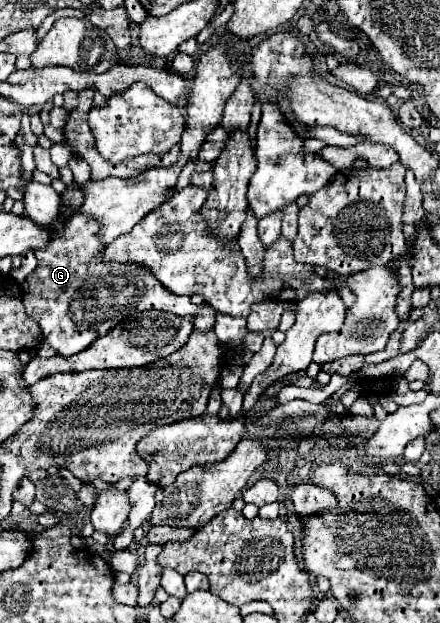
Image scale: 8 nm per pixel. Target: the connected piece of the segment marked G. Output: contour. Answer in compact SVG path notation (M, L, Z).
M75 212L69 218L65 228L67 230L63 230L63 232L55 234L55 238L51 238L47 248L35 250L37 268L27 276L27 290L23 294L25 312L35 322L39 322L45 342L51 344L59 356L73 356L73 354L87 350L87 346L91 346L91 342L95 342L95 338L107 334L121 320L133 316L135 312L161 310L161 312L173 312L177 316L189 316L189 314L197 316L201 312L203 306L191 304L189 296L171 294L151 274L151 270L143 270L143 266L135 266L133 262L123 264L123 262L107 262L105 258L99 258L99 254L103 252L105 246L103 246L103 242L99 242L99 222L95 222L95 218L87 218L87 214Z

